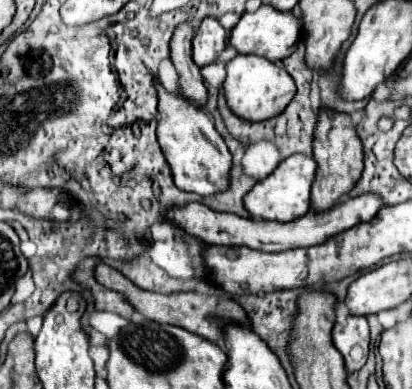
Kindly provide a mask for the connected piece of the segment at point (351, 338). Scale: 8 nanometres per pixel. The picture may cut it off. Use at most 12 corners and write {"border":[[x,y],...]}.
{"border":[[366,318],[336,322],[332,342],[348,372],[368,360],[370,326]]}

